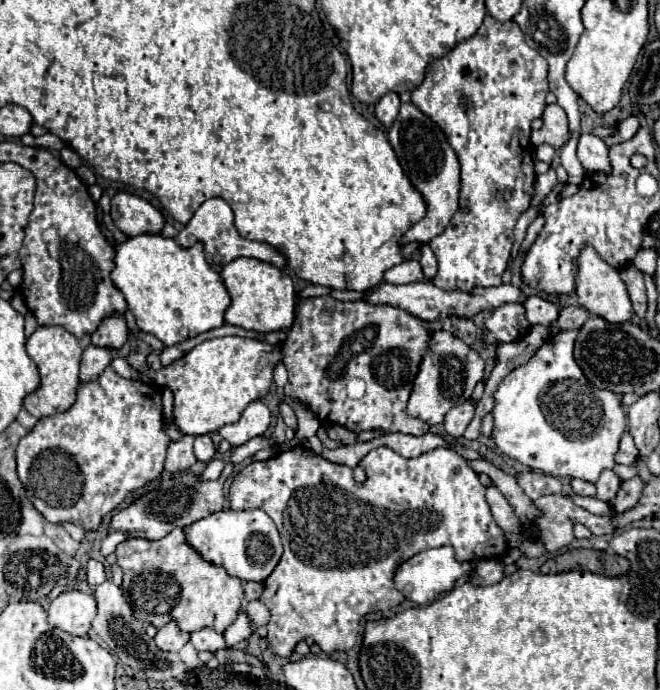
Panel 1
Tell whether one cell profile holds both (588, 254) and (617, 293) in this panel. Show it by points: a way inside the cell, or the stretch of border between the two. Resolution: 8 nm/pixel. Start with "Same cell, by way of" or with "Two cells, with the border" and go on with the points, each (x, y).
Same cell, by way of (596, 267)

